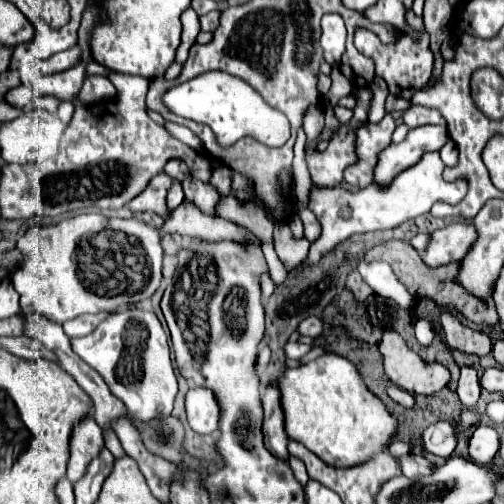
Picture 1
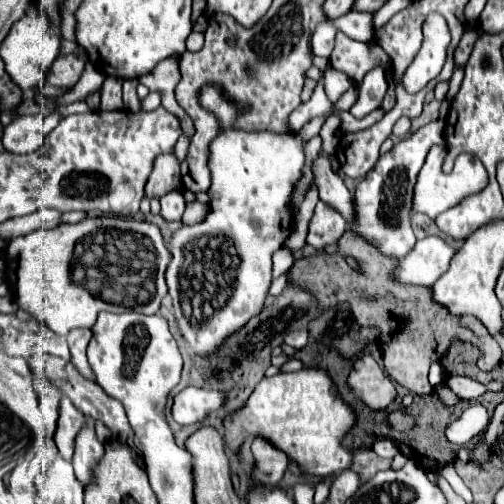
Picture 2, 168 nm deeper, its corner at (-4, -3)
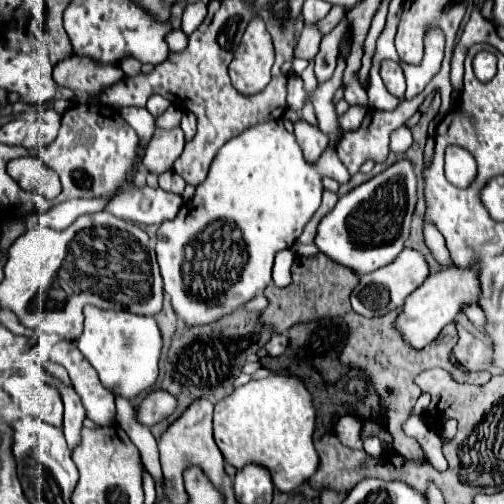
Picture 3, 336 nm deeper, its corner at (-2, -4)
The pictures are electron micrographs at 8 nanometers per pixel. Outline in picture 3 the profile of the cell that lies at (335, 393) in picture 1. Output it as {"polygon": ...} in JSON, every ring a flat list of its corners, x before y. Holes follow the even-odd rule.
{"polygon":[[270,374,264,380,250,380,214,406,214,442,224,460,236,470,258,464,272,476,280,492,302,486,318,468,312,434,316,412,306,386,294,376]]}

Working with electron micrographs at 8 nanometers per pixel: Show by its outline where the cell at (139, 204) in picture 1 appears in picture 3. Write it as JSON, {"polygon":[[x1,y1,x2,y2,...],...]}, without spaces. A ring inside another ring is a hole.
{"polygon":[[176,126,172,130,156,128,156,132,146,148,144,160,142,160,144,168,154,174,172,170,172,164,182,154,184,144,186,144,186,140,184,140,184,132,180,126]]}

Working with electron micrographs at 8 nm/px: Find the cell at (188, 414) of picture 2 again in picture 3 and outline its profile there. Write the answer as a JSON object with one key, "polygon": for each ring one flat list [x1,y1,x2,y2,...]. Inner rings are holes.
{"polygon":[[152,390,148,392,140,404,134,408,136,410,136,420,144,426,154,426,160,422,166,414,170,414,176,408,174,396,170,396,164,390]]}

